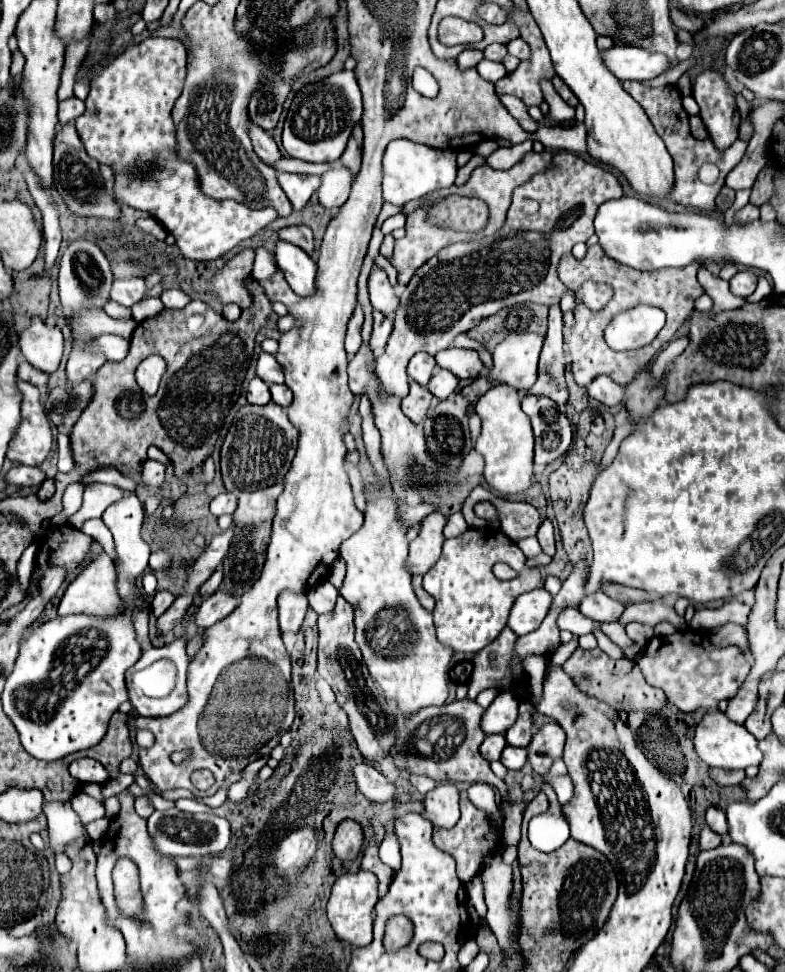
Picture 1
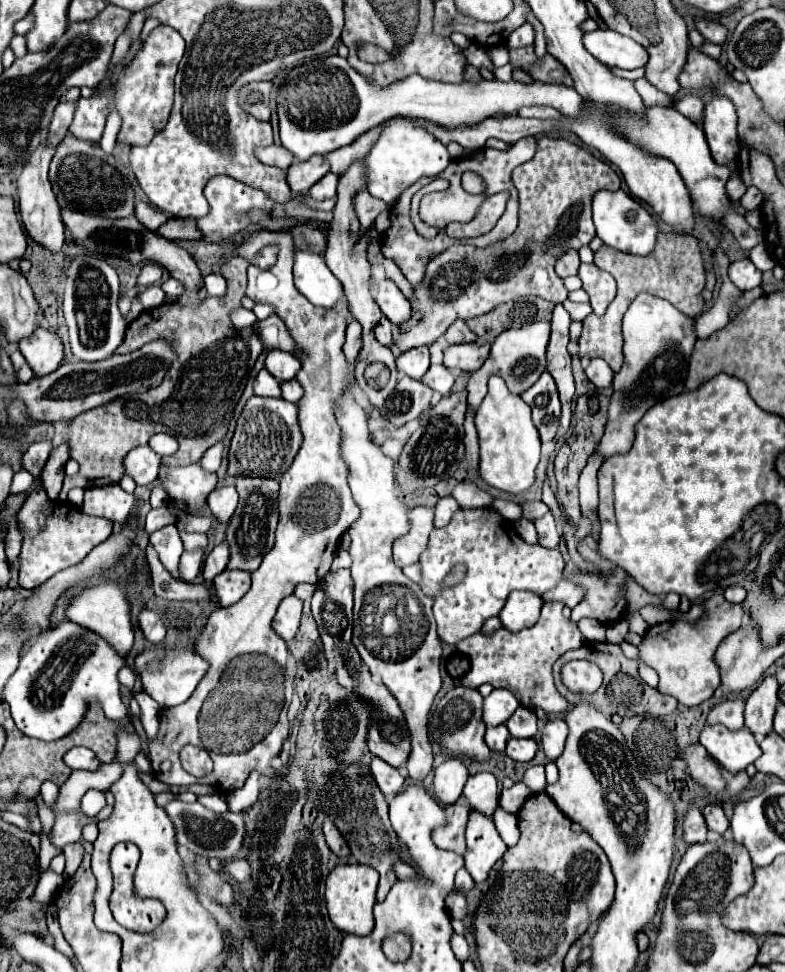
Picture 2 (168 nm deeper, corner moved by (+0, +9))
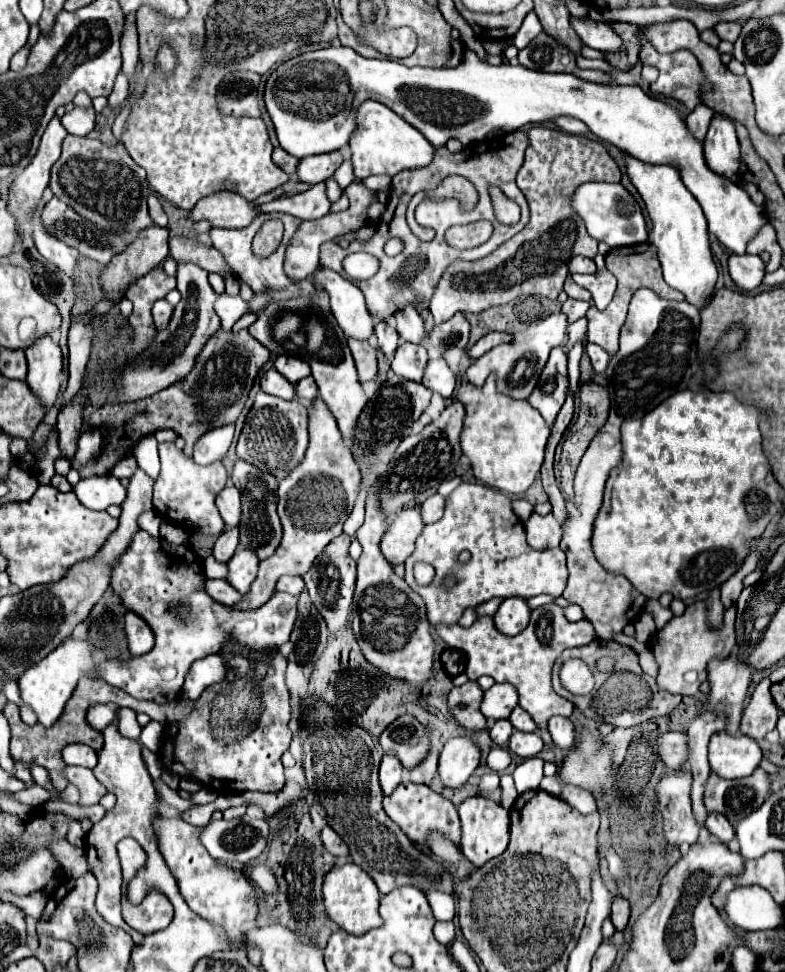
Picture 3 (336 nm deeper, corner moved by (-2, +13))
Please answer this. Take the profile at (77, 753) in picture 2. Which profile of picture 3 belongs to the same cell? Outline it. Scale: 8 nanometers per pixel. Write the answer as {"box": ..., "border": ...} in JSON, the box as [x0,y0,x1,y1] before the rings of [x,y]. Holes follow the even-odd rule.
{"box":[62,743,96,767],"border":[[[74,743],[74,745],[66,745],[66,749],[62,751],[62,759],[66,765],[82,765],[82,767],[96,767],[96,751],[88,745],[82,743]]]}

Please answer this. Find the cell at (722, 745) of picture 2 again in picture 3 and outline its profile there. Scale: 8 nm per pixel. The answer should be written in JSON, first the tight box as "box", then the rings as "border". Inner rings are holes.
{"box":[710,731,762,779],"border":[[[726,731],[714,733],[710,739],[710,767],[714,773],[718,773],[724,779],[740,779],[750,775],[760,759],[762,749],[758,741],[752,737],[746,737],[744,733],[730,735]]]}

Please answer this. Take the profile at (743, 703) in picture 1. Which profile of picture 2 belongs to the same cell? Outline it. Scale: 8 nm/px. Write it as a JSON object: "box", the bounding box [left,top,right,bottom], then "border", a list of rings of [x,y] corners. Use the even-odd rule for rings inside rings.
{"box":[706,697,744,731],"border":[[[734,697],[734,699],[726,699],[720,705],[716,705],[706,719],[708,725],[724,725],[730,731],[738,731],[744,727],[744,699],[742,697]]]}

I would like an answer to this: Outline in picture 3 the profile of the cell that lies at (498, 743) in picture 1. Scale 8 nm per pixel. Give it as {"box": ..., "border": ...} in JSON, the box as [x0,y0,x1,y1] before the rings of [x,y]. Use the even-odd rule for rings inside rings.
{"box":[490,719,514,747],"border":[[[500,719],[500,721],[496,721],[496,723],[494,723],[494,727],[490,729],[490,737],[492,737],[492,741],[494,741],[496,745],[504,747],[504,745],[508,743],[508,739],[510,739],[512,731],[514,731],[512,723],[510,723],[508,719]]]}

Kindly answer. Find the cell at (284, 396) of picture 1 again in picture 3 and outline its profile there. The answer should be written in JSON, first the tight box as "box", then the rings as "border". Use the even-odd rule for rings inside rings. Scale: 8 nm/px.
{"box":[294,377,318,401],"border":[[[312,377],[300,379],[300,381],[294,385],[294,391],[296,391],[296,397],[302,399],[302,401],[312,401],[312,399],[318,395],[318,387],[316,387],[316,383],[314,383]]]}

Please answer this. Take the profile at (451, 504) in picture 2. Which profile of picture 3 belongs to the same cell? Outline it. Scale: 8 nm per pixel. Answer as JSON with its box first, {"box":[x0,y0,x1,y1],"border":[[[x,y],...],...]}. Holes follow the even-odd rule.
{"box":[422,493,446,523],"border":[[[434,493],[432,497],[428,497],[422,503],[422,519],[426,523],[436,523],[442,519],[444,515],[444,507],[446,507],[446,499],[440,493]]]}

